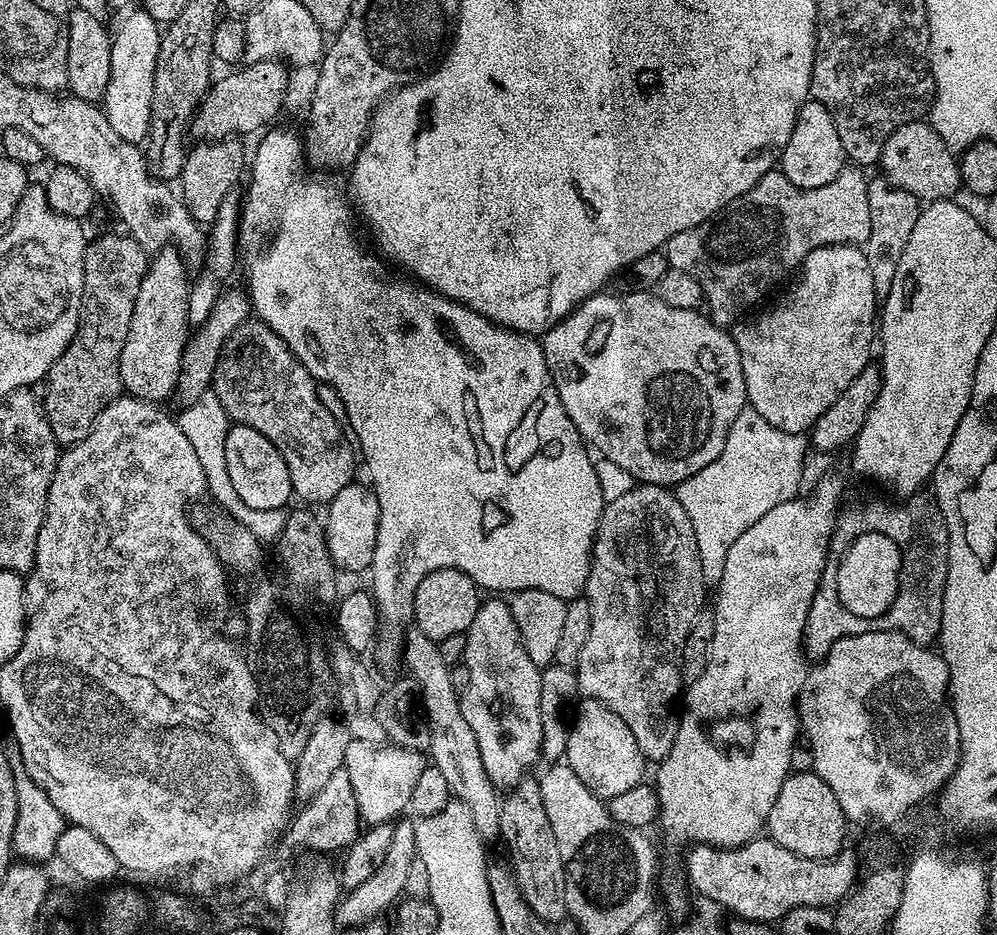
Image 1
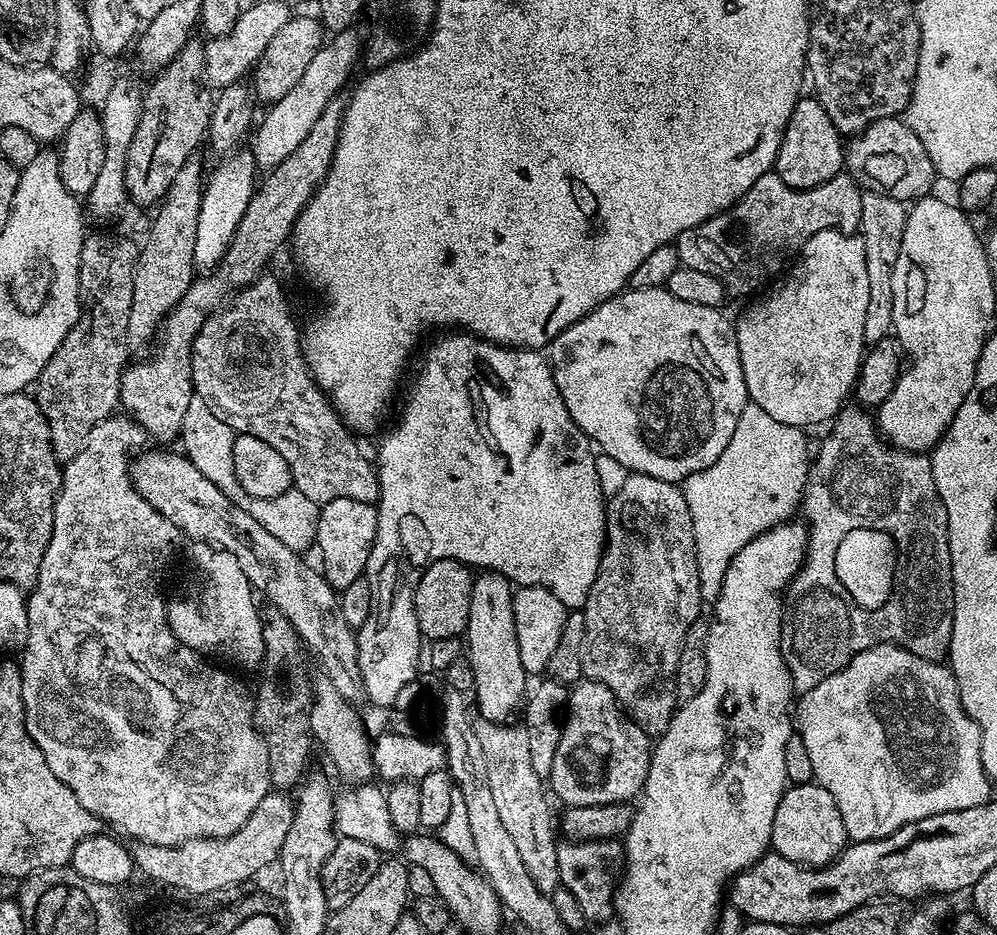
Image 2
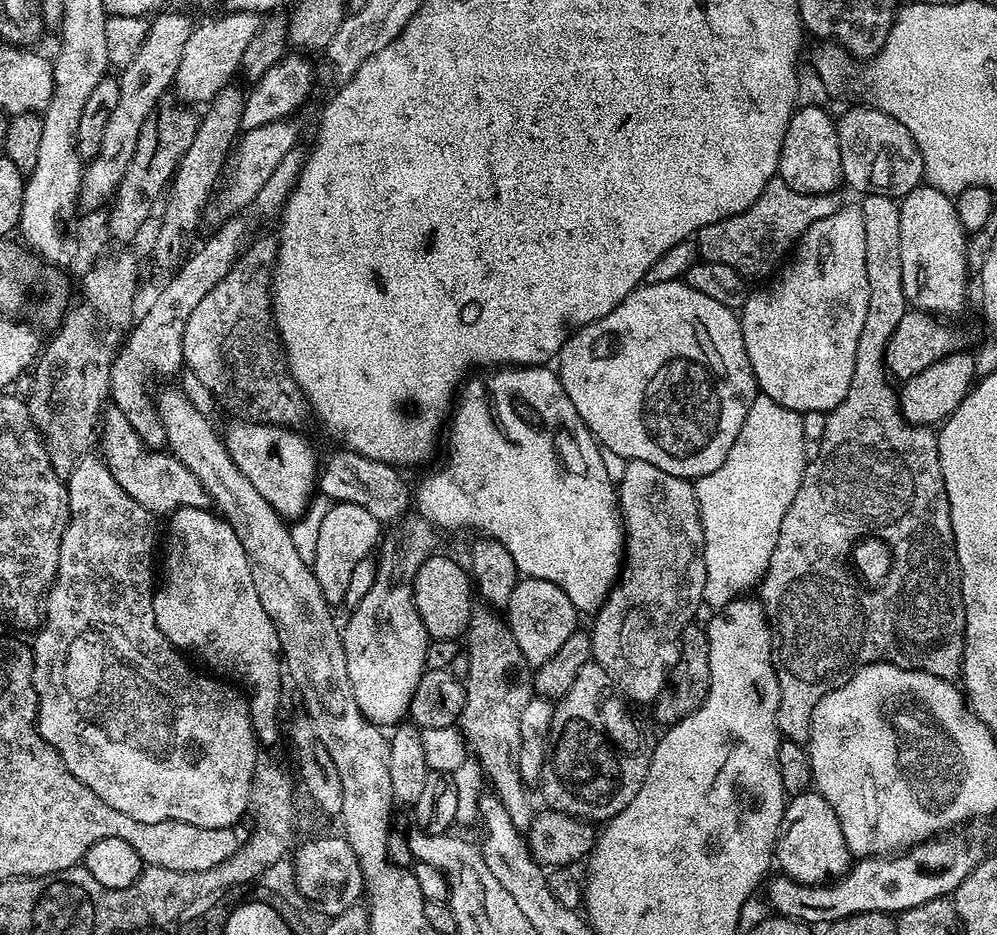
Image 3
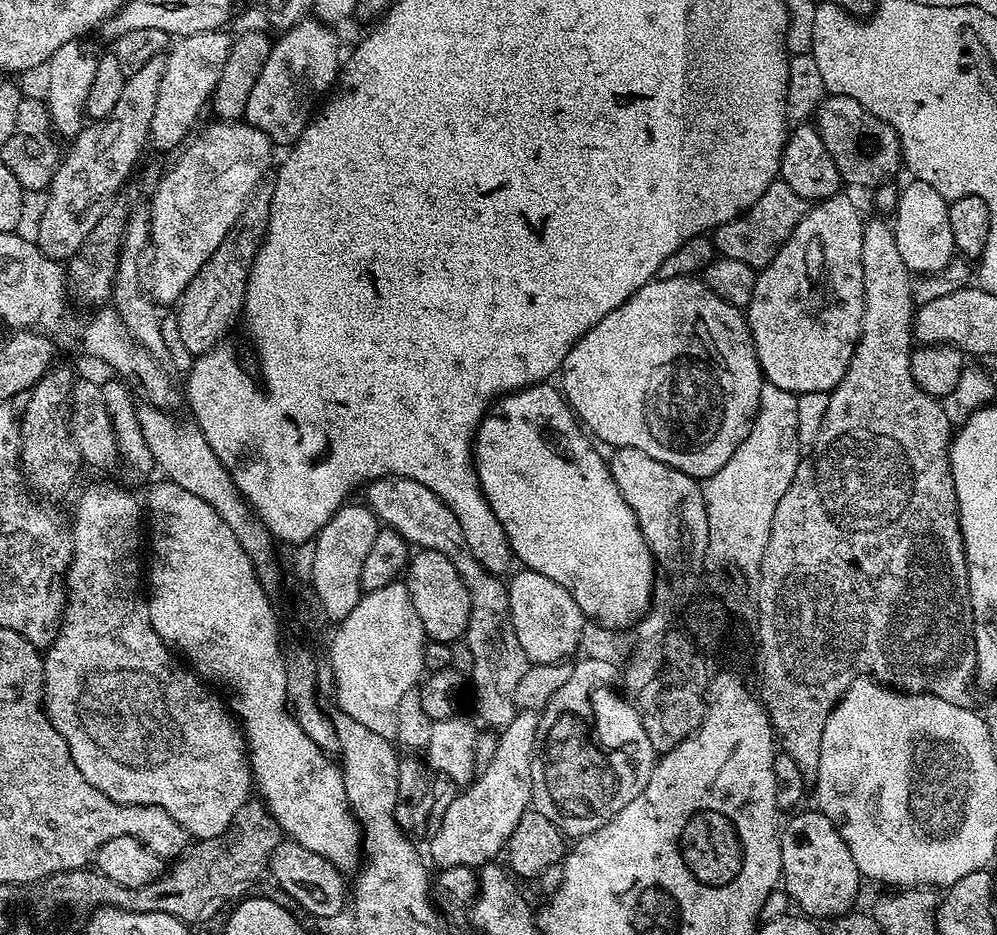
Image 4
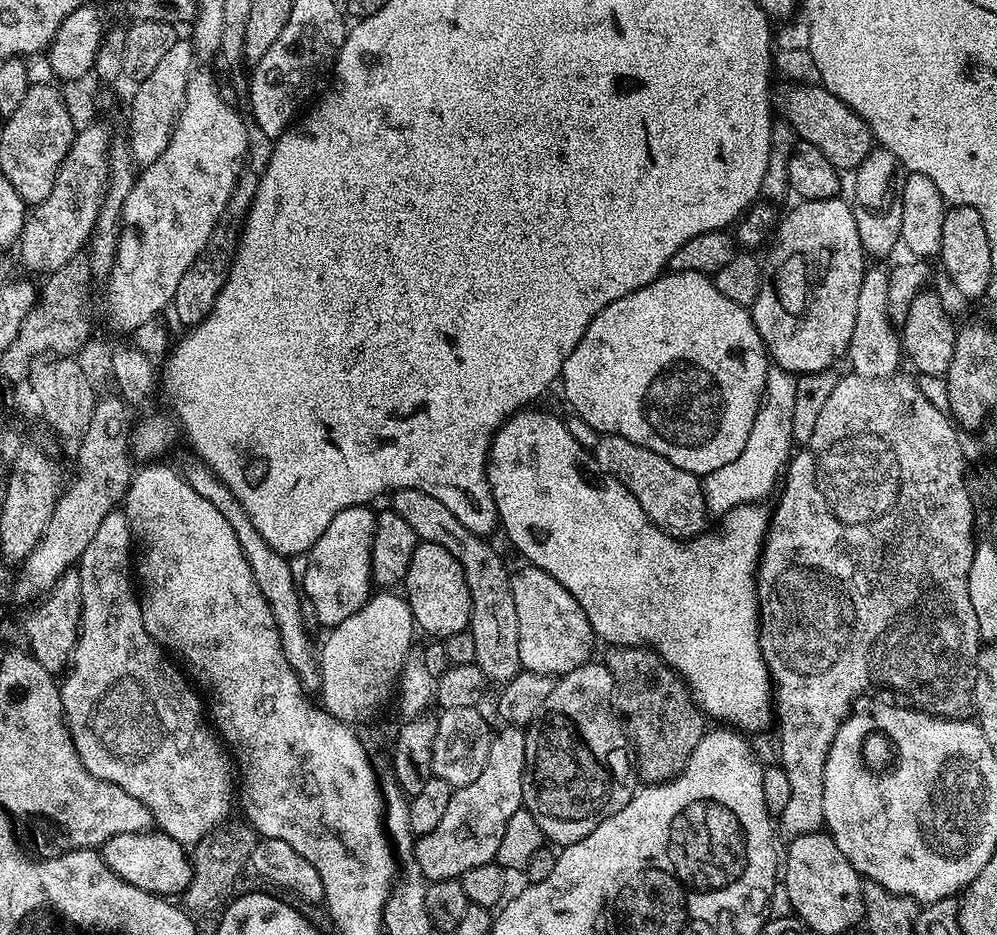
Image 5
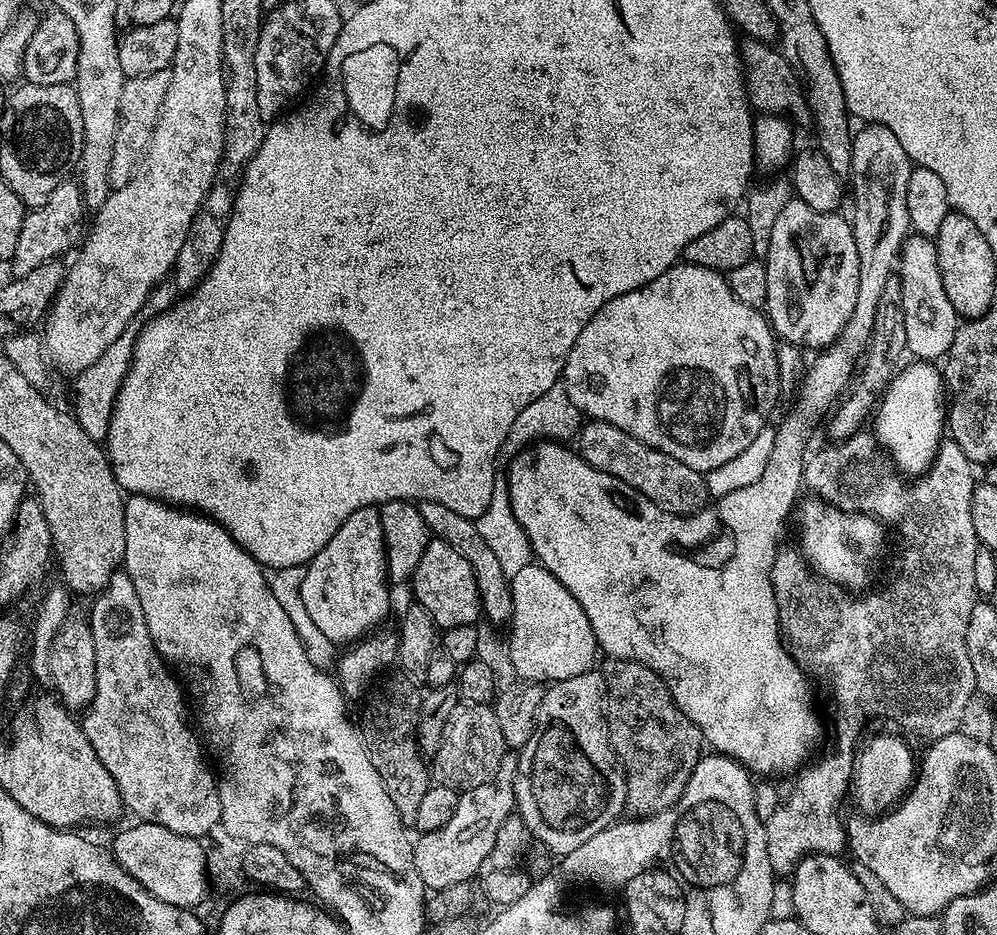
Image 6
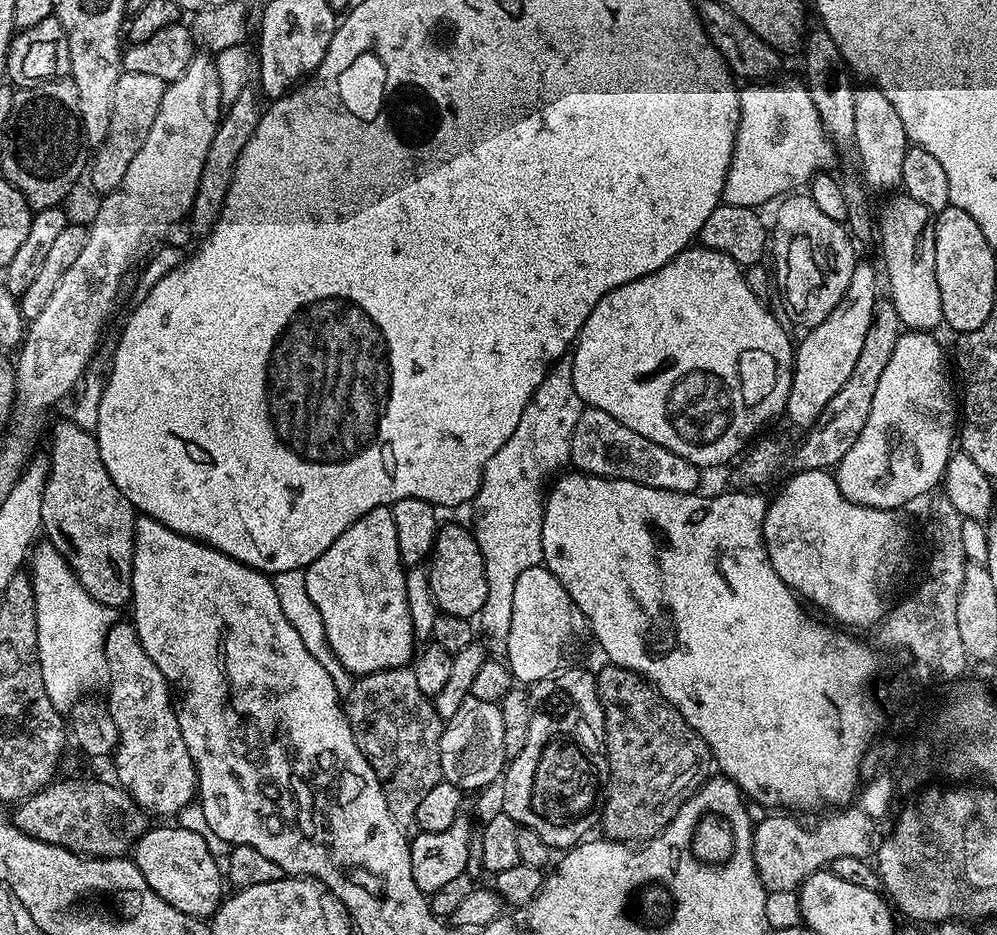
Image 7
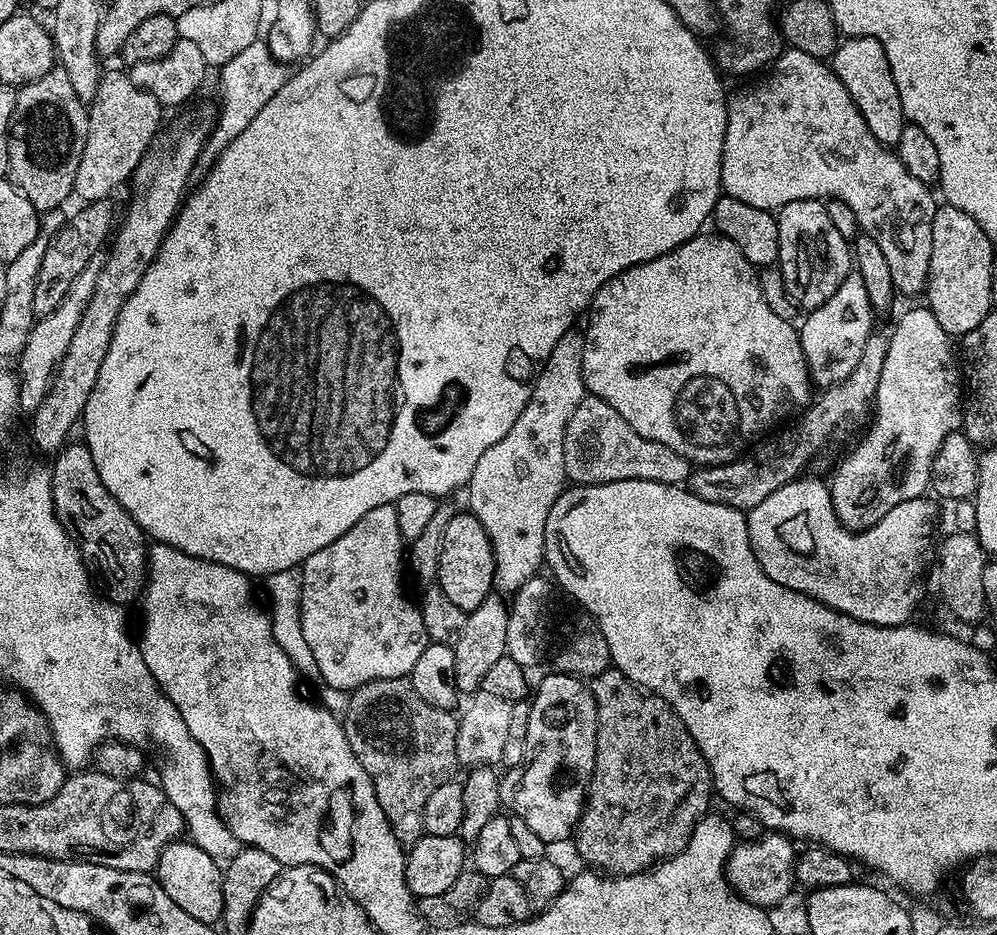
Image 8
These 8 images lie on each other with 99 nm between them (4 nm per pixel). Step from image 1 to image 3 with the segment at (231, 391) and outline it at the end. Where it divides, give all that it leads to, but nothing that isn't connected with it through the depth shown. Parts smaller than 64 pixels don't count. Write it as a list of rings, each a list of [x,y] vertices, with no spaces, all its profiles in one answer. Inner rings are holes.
[[[259,236],[241,252],[226,278],[222,278],[209,290],[206,298],[194,306],[194,314],[186,318],[186,330],[182,334],[184,362],[194,374],[198,374],[199,381],[209,388],[215,399],[236,415],[233,417],[244,422],[274,424],[292,430],[310,416],[310,409],[308,400],[288,371],[284,348],[276,332],[276,321],[272,318],[272,274],[276,271],[278,244],[273,237],[271,240],[268,236]],[[339,450],[323,457],[322,467],[318,472],[318,492],[326,495],[337,504],[353,504],[362,506],[362,510],[370,510],[374,518],[381,522],[396,520],[407,508],[410,508],[410,488],[404,485],[397,469],[391,464],[383,464],[360,456],[356,452]]]

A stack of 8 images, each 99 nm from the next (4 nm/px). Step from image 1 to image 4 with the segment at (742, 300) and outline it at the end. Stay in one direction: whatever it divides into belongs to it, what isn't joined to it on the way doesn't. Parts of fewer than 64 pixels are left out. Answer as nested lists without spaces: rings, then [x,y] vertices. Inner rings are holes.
[[[777,178],[754,202],[754,206],[740,216],[735,216],[730,222],[718,226],[714,230],[714,248],[717,253],[726,258],[738,258],[738,262],[746,262],[746,266],[757,270],[765,268],[778,254],[780,245],[787,242],[794,226],[802,222],[802,218],[810,207],[809,201],[803,200],[783,180]]]

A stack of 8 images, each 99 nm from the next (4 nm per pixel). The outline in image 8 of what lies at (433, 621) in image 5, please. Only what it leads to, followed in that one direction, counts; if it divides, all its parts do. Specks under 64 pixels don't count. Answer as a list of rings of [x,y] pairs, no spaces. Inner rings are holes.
[[[458,510],[446,522],[446,534],[442,534],[442,558],[438,558],[438,574],[435,583],[450,601],[466,613],[478,610],[494,592],[496,559],[490,538],[473,512]]]

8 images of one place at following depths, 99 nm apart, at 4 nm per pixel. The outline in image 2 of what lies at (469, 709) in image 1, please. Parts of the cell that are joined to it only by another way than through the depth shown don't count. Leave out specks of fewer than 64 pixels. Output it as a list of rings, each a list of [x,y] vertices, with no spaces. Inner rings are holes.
[[[480,570],[472,577],[470,590],[470,614],[468,615],[468,631],[466,633],[466,655],[474,672],[474,697],[482,708],[481,715],[485,719],[504,720],[512,711],[521,707],[529,687],[529,673],[524,671],[522,657],[518,655],[518,634],[514,630],[514,585],[500,572]]]

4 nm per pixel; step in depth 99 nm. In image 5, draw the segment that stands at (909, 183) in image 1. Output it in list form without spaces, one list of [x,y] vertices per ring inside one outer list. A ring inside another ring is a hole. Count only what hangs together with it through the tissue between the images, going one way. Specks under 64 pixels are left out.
[[[821,83],[801,84],[789,87],[784,96],[783,119],[793,126],[797,137],[810,146],[818,146],[826,158],[838,169],[855,170],[867,158],[874,147],[870,126],[842,98],[830,94]]]

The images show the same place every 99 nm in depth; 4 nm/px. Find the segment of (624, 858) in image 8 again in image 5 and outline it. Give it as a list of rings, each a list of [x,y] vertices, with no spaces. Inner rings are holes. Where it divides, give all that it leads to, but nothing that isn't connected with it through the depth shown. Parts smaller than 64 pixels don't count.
[[[612,646],[607,651],[606,663],[616,683],[614,704],[626,725],[639,779],[645,785],[673,780],[683,772],[690,754],[704,736],[704,713],[680,673],[675,672],[653,648]]]

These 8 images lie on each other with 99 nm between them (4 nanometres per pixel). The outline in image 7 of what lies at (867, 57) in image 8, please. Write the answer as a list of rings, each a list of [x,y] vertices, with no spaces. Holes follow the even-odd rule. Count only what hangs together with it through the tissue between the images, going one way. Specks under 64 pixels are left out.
[[[875,86],[856,88],[854,94],[854,152],[860,155],[860,168],[864,171],[862,180],[869,189],[901,187],[902,158],[906,158],[910,141],[902,126],[902,118],[898,118],[898,110],[890,106],[886,94]]]

